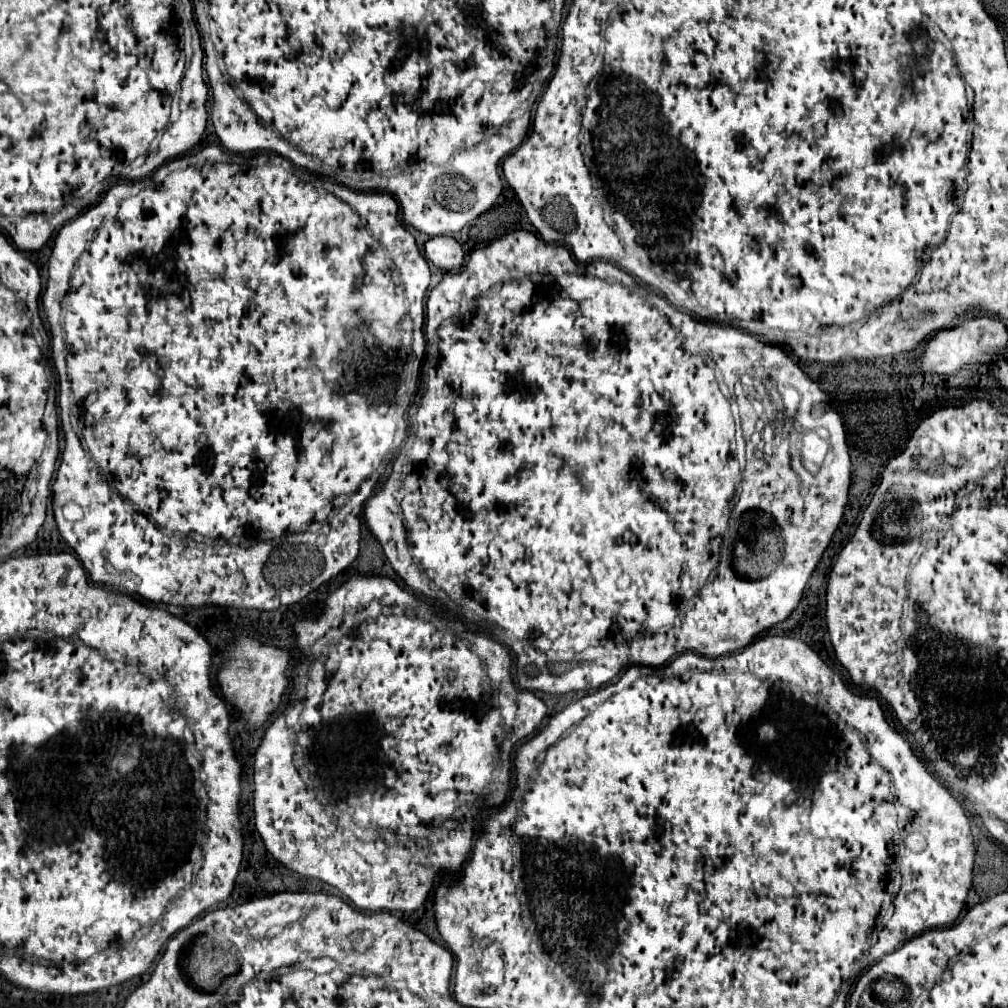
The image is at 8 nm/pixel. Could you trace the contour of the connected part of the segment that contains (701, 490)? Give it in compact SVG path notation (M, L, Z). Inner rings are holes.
M512 231L505 237L491 242L489 247L473 251L463 269L443 277L443 281L429 293L425 337L427 337L425 361L423 361L423 367L419 373L419 379L425 380L418 380L418 388L415 393L415 395L423 396L420 399L417 398L414 404L409 407L409 435L401 446L399 456L392 463L391 476L383 481L385 487L381 491L377 491L367 501L365 521L367 521L367 527L371 529L371 533L381 541L383 551L385 551L387 559L391 561L395 573L413 591L417 591L429 599L437 599L437 601L441 601L441 599L455 601L455 605L459 605L459 607L447 607L453 615L459 613L459 617L465 617L465 619L481 625L481 631L493 635L497 641L501 641L505 647L509 647L517 655L517 685L521 689L529 689L529 691L539 689L543 693L553 693L553 695L561 695L561 693L569 693L569 691L589 691L589 689L599 689L601 685L613 681L629 665L653 665L655 667L655 665L661 665L683 651L695 651L695 653L705 655L705 657L729 655L729 653L735 653L735 651L743 649L745 645L749 645L751 639L755 635L759 635L761 631L785 621L791 615L791 611L797 607L801 593L803 593L803 587L807 585L807 579L815 571L823 551L827 549L827 545L829 545L829 541L831 541L831 537L833 537L833 533L835 533L835 529L843 517L843 511L847 505L847 491L851 485L851 461L849 461L845 427L843 427L837 411L833 411L833 407L827 403L827 395L783 353L783 349L779 349L773 343L761 341L749 333L743 333L739 329L717 327L717 325L709 325L708 322L693 319L689 313L675 309L663 297L655 295L653 291L647 291L645 287L635 283L635 279L631 275L627 275L625 271L621 271L619 267L615 267L611 263L595 261L593 265L577 265L577 261L573 261L571 253L565 247L549 245L549 243L545 245L545 241L541 241L537 235L533 235L530 231ZM755 449L759 449L763 455L755 457L753 455ZM735 559L739 559L739 563L757 565L755 567L757 573L741 571L739 567L735 567ZM515 637L523 639L523 641L517 641ZM629 637L641 637L641 639L629 641Z

